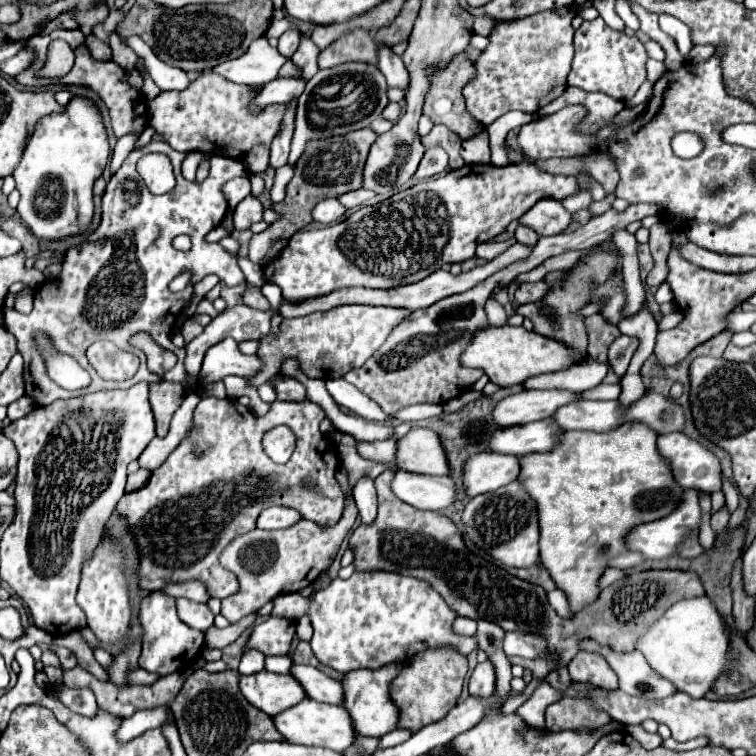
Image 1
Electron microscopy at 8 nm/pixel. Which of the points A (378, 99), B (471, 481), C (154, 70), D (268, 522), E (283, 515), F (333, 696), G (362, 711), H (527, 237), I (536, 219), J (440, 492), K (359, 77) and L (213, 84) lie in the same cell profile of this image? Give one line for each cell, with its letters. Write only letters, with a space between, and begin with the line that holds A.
A K
B
C
D E
F
G
H
I
J
L

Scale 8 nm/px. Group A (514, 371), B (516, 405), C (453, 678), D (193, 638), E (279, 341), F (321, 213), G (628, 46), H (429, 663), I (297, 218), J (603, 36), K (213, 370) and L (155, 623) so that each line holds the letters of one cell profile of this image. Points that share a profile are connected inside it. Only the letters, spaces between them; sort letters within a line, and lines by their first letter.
A
B
C H
D L
E
F
G J
I
K

